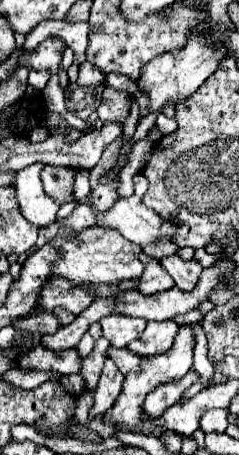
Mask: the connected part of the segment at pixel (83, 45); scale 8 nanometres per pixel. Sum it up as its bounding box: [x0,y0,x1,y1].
[24,21,91,65]

